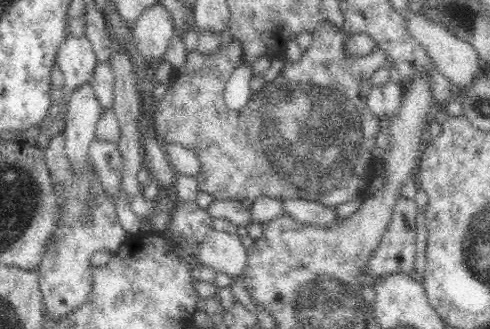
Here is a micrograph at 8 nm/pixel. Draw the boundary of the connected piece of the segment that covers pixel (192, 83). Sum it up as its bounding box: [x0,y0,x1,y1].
[152,21,387,210]

